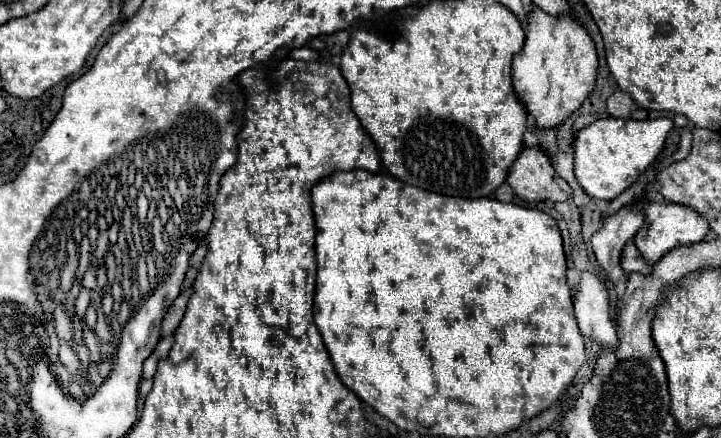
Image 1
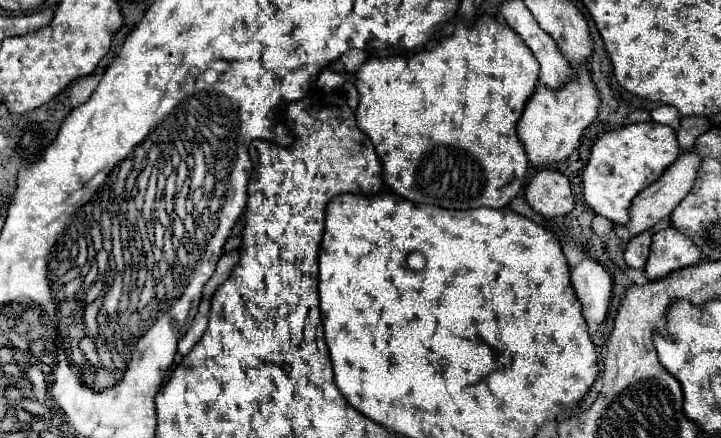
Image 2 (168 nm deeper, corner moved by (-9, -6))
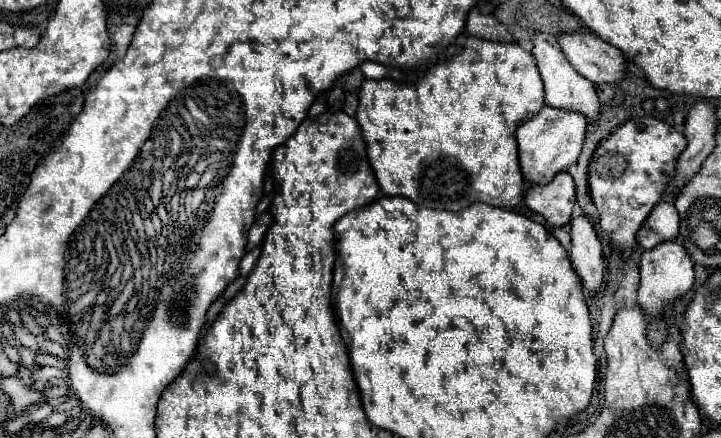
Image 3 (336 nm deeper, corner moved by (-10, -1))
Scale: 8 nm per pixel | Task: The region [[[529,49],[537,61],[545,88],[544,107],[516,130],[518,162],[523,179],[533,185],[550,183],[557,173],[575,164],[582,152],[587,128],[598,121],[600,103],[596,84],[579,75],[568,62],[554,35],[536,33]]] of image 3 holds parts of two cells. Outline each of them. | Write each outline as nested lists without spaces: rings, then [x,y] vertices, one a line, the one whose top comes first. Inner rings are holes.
[[[536,33],[530,42],[529,49],[537,61],[538,72],[542,76],[545,88],[544,104],[569,112],[581,113],[590,126],[598,121],[600,103],[597,97],[596,84],[579,75],[578,71],[568,62],[554,35]]]
[[[544,104],[538,115],[521,123],[515,133],[523,179],[533,185],[546,185],[557,173],[575,164],[582,152],[588,127],[581,113],[555,109]]]

